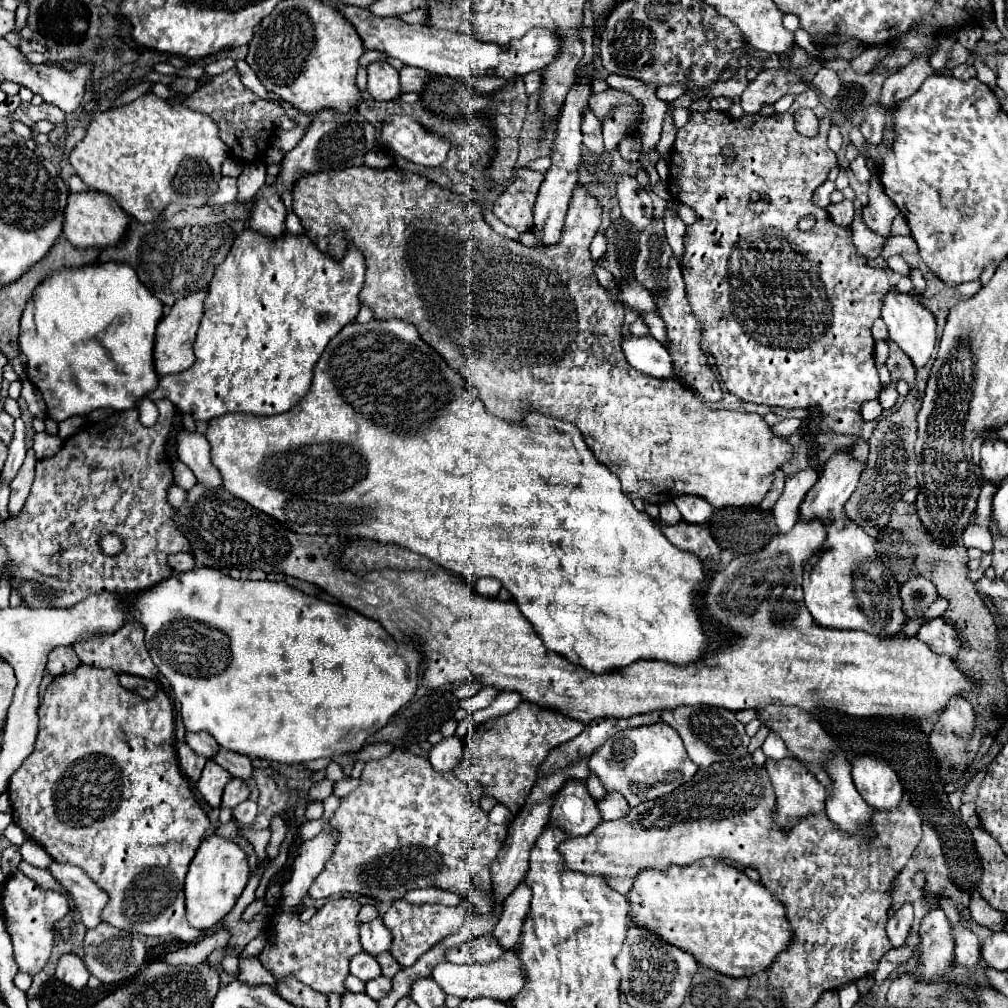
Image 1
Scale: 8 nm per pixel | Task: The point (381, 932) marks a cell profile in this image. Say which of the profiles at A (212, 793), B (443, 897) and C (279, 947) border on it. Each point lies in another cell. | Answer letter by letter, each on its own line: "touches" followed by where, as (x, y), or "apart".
A: apart
B: apart
C: touches (359, 936)

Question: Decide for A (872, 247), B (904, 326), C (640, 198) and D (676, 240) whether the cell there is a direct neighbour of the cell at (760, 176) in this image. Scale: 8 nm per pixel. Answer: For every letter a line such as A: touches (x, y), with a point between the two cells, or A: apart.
A: touches (856, 246)
B: touches (882, 301)
C: apart
D: touches (684, 244)

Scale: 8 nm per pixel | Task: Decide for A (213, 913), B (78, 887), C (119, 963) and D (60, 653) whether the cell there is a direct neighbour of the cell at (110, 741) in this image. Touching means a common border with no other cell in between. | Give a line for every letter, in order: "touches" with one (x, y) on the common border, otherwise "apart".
A: touches (185, 895)
B: touches (89, 878)
C: touches (121, 928)
D: touches (68, 672)

